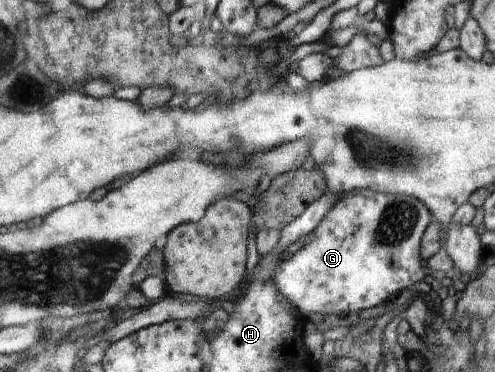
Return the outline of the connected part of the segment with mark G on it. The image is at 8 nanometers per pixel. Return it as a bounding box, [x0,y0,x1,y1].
[271,193,434,316]

